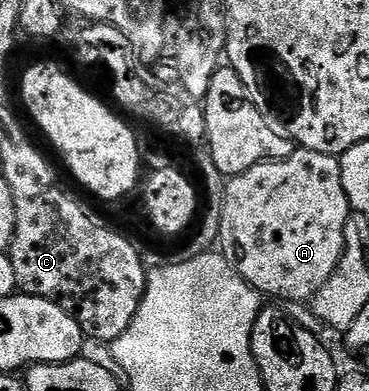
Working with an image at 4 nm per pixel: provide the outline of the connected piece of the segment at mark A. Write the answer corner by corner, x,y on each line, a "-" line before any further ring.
297,148
283,160
256,164
251,170
232,177
226,183
219,251
226,262
262,297
274,296
284,302
309,302
321,289
323,282
331,278
335,266
339,266
349,219
351,209
343,190
340,159
319,154
315,150

